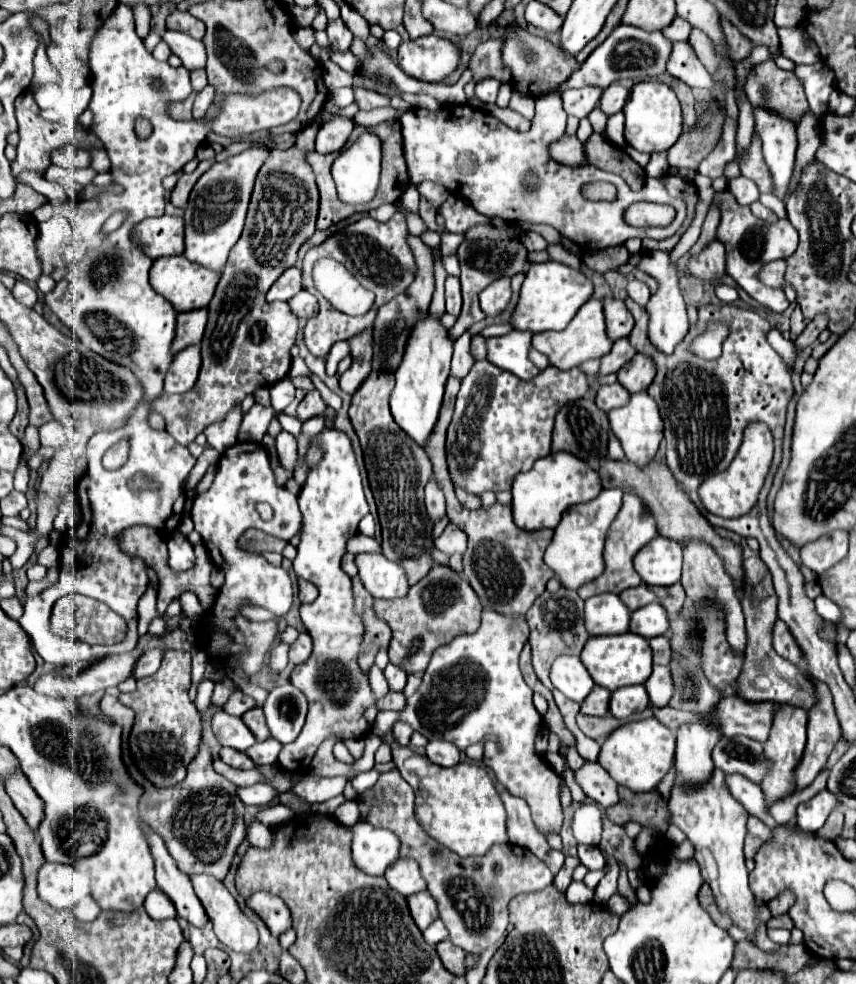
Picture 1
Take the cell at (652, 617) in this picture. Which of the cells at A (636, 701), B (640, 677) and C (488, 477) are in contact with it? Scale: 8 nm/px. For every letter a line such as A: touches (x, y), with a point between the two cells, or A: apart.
A: apart
B: touches (639, 635)
C: apart

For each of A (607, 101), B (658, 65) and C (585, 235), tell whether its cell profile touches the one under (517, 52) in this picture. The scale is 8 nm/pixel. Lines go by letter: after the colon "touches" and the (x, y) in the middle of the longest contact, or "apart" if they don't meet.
A: apart
B: touches (568, 79)
C: touches (544, 95)

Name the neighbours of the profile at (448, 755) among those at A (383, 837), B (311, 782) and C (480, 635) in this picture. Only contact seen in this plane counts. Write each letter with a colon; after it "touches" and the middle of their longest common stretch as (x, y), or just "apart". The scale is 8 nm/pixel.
A: apart
B: apart
C: touches (447, 741)

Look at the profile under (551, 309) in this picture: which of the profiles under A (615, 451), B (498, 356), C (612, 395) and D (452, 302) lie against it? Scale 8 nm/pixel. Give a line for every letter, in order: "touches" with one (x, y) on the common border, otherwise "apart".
A: apart
B: touches (523, 330)
C: apart
D: apart

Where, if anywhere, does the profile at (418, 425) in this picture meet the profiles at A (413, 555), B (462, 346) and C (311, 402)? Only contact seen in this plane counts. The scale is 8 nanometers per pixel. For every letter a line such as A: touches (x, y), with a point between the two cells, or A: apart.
A: touches (395, 420)
B: touches (451, 357)
C: apart

